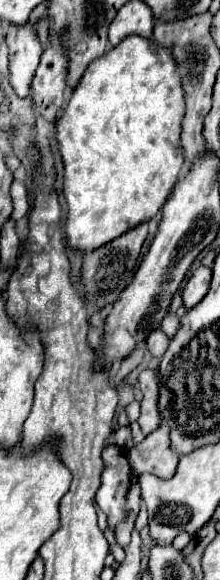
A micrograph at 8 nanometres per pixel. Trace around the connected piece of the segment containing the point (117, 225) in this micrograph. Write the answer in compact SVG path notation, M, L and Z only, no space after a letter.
M128 36L88 66L56 122L68 204L66 238L72 248L96 250L150 220L184 168L180 146L184 90L172 50Z

